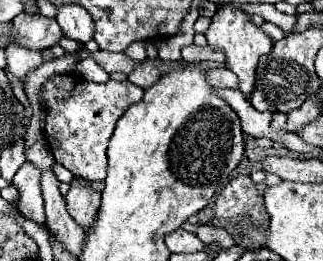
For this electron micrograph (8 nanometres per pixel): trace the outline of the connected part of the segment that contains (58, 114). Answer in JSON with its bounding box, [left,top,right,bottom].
[39,74,143,182]

